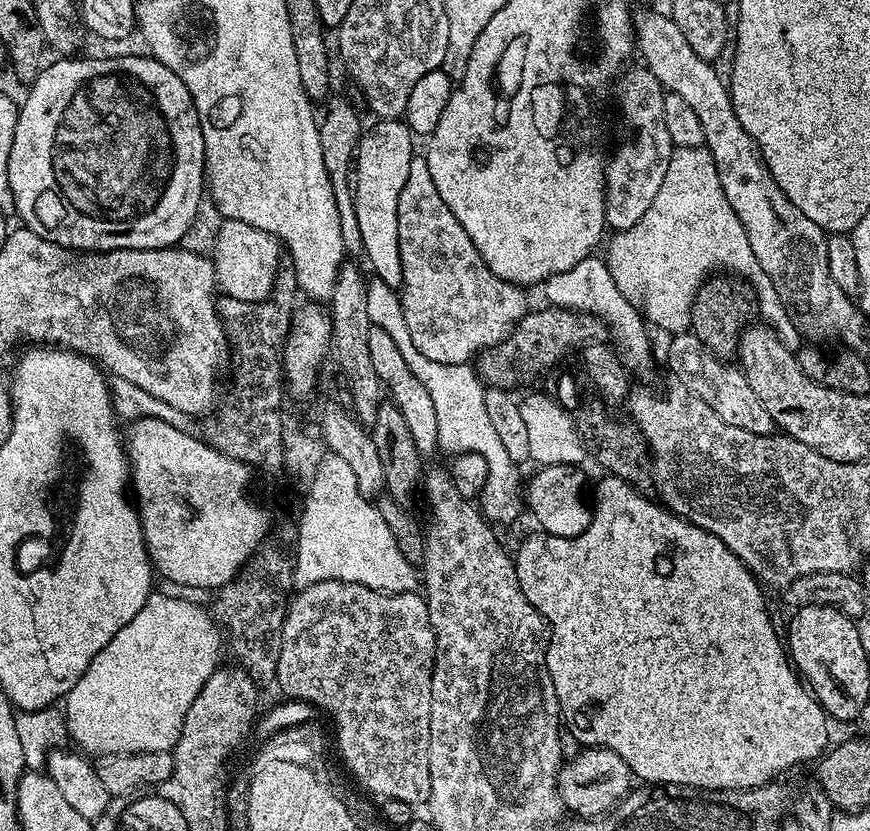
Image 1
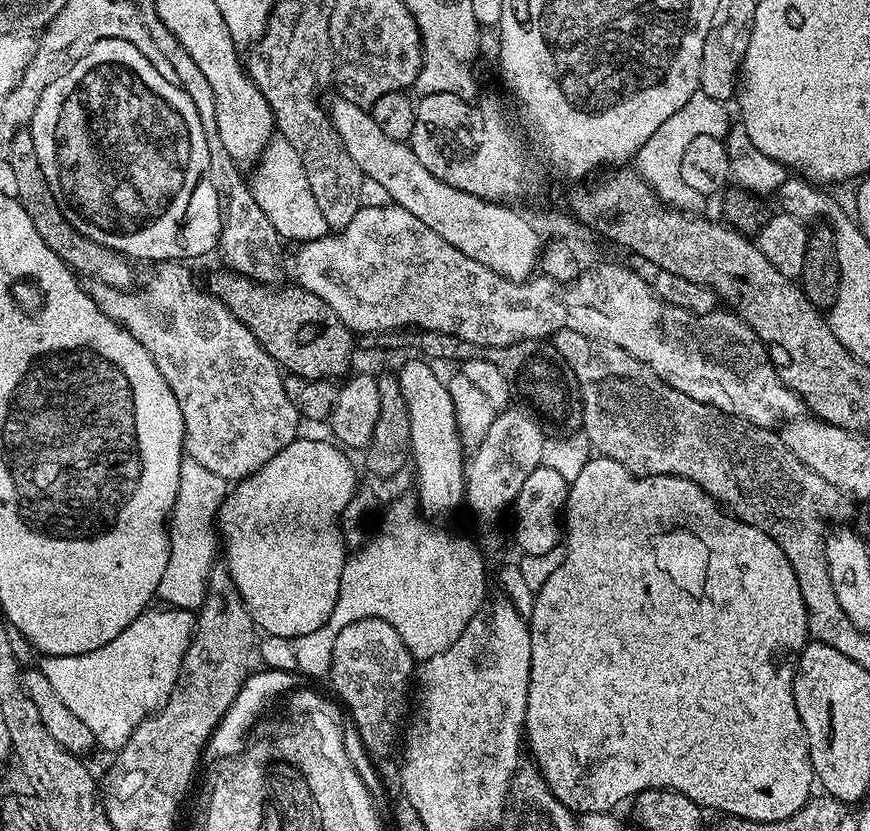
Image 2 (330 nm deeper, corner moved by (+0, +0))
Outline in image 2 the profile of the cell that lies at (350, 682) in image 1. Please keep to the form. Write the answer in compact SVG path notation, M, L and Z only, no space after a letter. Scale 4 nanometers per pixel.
M382 618L352 622L334 642L328 676L333 690L340 695L339 703L348 707L347 715L356 723L366 751L376 758L391 757L392 747L397 747L401 739L402 721L410 704L408 679L414 676L414 658L398 630Z

